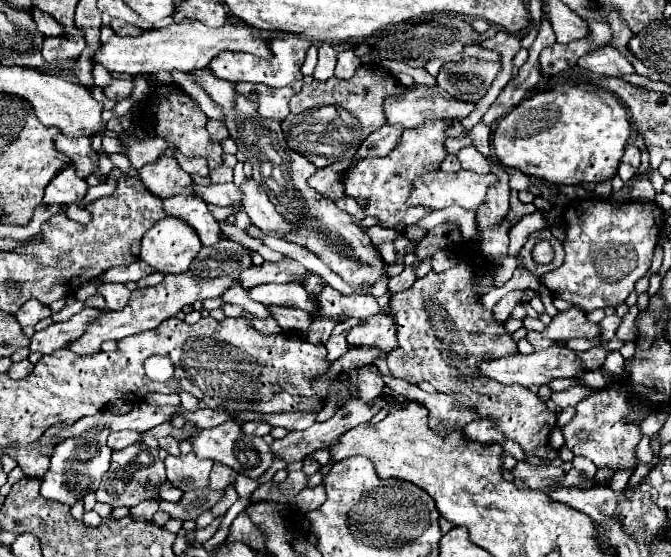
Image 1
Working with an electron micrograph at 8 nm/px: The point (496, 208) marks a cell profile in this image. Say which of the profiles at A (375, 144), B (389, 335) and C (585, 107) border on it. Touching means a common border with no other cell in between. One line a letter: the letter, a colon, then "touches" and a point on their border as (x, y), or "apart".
A: apart
B: apart
C: touches (496, 160)

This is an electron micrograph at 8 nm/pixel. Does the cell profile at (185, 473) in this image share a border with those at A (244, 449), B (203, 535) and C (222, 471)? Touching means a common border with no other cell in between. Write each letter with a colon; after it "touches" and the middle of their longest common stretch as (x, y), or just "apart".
A: touches (198, 455)
B: apart
C: touches (209, 474)

